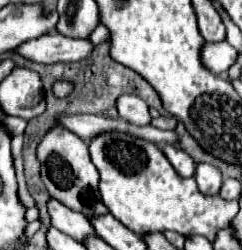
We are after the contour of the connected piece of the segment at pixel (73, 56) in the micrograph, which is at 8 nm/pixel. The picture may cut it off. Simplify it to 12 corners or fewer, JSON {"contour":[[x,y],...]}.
{"contour":[[59,32],[23,42],[17,52],[33,62],[79,62],[91,56],[91,40]]}

